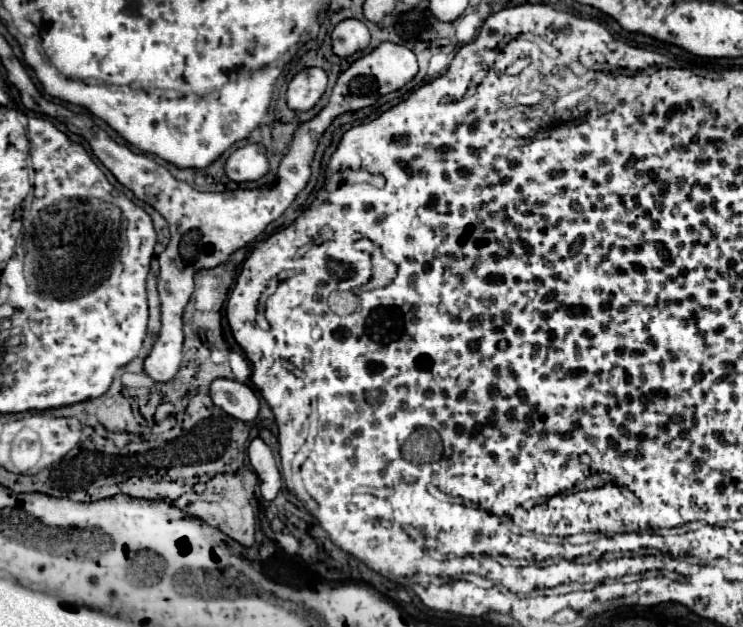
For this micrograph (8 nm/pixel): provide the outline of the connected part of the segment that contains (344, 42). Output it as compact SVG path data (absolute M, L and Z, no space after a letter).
M345 19L335 27L331 39L333 39L333 53L335 55L351 57L357 51L367 49L371 35L369 35L369 29L365 27L363 21Z

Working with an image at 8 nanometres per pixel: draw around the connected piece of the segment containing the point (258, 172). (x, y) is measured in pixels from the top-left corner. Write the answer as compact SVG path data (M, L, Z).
M249 143L245 147L235 149L225 163L227 177L237 181L237 183L257 181L267 171L269 171L267 149L263 145L255 145L255 143Z

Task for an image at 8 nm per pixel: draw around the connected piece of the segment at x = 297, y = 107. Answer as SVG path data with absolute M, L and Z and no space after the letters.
M305 69L293 77L287 89L287 105L293 111L309 111L327 89L327 73L323 69Z

